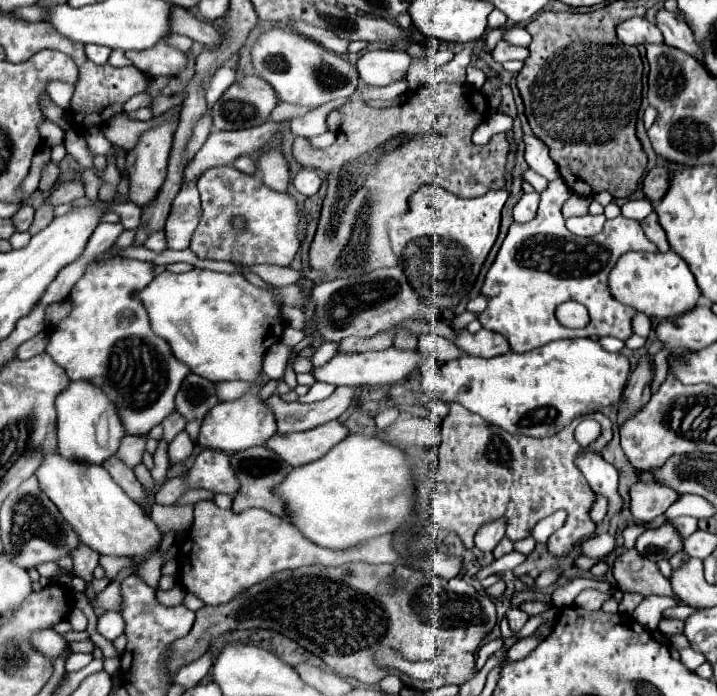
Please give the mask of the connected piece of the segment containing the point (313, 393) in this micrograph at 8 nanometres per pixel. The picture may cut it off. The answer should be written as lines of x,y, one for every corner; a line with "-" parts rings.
316,382
316,384
308,390
306,396
298,398
298,402
318,402
318,400
324,400
324,398
328,398
328,396
334,392
334,388
336,388
336,386
332,386
332,384

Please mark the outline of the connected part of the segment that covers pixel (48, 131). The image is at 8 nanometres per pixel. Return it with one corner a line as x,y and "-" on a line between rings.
46,120
40,126
40,134
42,134
42,138
48,146
56,146
56,144
64,142
64,130
60,126
56,126
54,122
50,122
50,120

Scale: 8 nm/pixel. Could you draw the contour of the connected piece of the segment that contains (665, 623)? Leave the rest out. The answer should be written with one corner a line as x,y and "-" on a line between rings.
661,619
660,624
658,624
658,630
664,632
664,634
683,633
684,626
682,626
682,624
684,624
684,622
678,619

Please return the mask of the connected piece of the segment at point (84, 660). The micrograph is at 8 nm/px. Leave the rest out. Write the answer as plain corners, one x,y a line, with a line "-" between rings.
72,654
70,656
70,660
68,660
68,664
66,664
66,670
68,672
74,672
74,670
80,670
80,668
84,668
88,662
92,662
92,654

